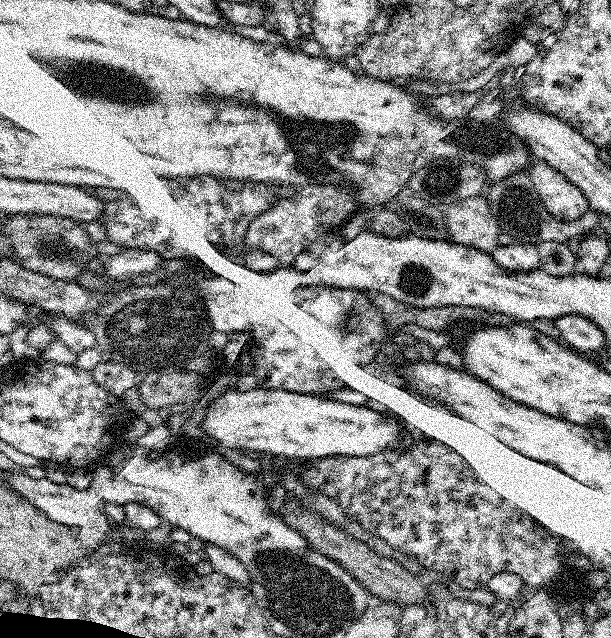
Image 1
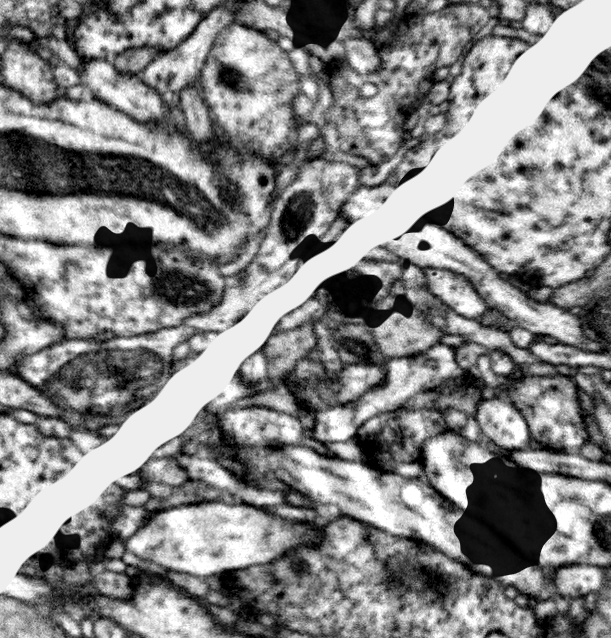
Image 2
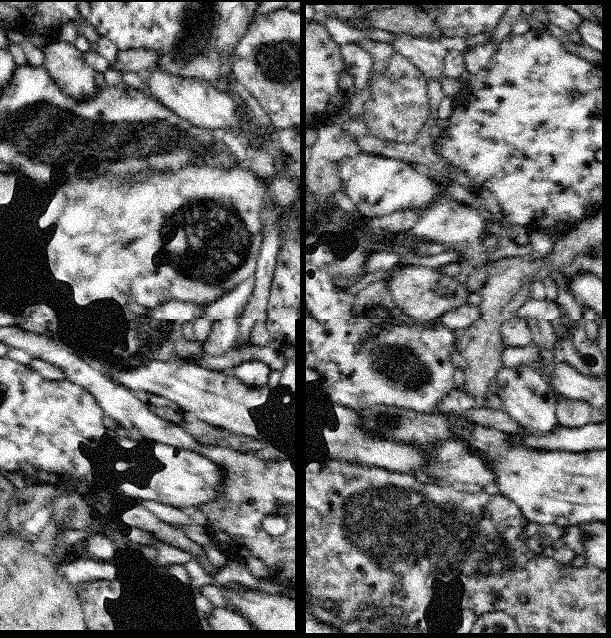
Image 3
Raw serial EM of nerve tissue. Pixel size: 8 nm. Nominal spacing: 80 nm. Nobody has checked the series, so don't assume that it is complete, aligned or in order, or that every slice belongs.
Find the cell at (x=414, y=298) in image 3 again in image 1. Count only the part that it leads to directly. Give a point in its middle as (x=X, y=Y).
(x=471, y=224)

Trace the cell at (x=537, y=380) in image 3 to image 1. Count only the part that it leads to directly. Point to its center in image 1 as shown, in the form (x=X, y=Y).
(x=576, y=330)

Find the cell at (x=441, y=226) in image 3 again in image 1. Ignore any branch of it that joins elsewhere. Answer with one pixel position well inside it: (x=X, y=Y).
(x=563, y=200)

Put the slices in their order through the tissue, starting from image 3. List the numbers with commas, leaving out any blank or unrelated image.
3, 2, 1

